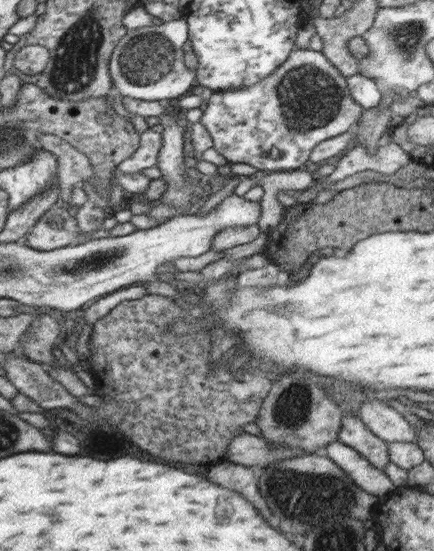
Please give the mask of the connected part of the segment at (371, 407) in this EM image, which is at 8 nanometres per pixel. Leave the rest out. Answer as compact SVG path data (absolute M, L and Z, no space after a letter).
M371 399L360 406L359 417L377 438L387 443L411 442L418 444L414 427L398 410L382 400Z

